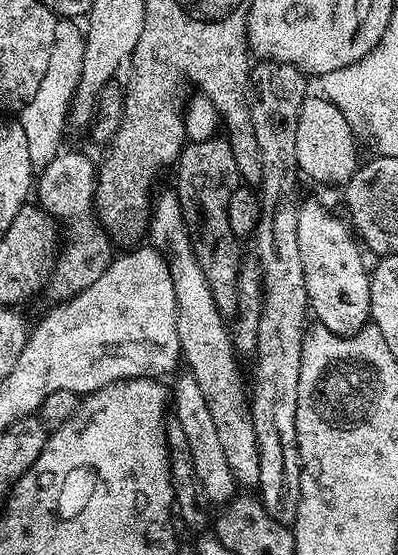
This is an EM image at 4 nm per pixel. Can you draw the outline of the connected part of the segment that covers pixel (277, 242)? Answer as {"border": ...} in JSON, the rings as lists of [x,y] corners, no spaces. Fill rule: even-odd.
{"border":[[[258,60],[252,66],[249,75],[251,96],[251,123],[255,123],[255,139],[259,143],[259,151],[263,155],[263,175],[259,182],[261,199],[261,218],[257,224],[257,232],[253,234],[252,244],[257,244],[257,257],[261,270],[261,315],[257,332],[257,367],[251,377],[251,412],[253,426],[259,443],[259,496],[267,515],[279,523],[292,526],[297,520],[299,499],[301,498],[301,474],[303,466],[299,447],[297,446],[297,404],[299,403],[299,367],[303,360],[303,342],[307,322],[310,320],[309,296],[307,283],[303,275],[303,258],[299,255],[299,231],[297,230],[297,148],[295,147],[295,131],[297,116],[307,96],[305,90],[306,74],[300,69],[278,61]]]}

